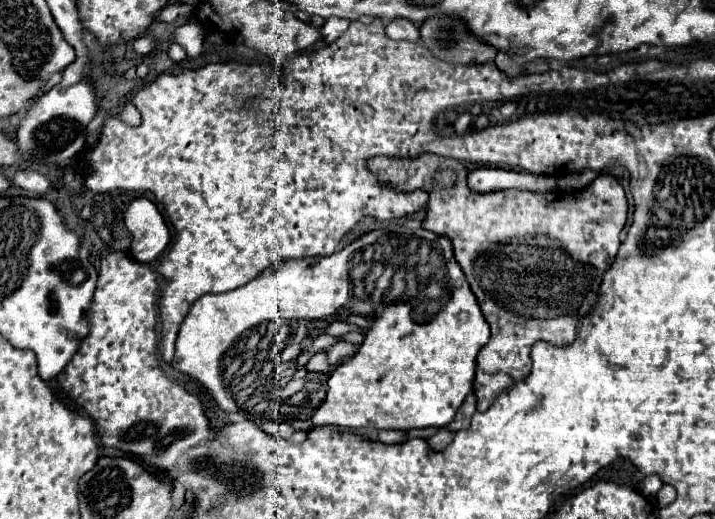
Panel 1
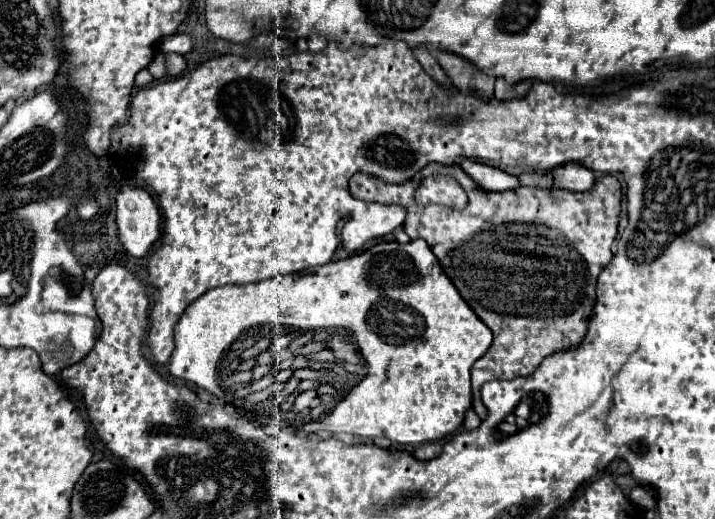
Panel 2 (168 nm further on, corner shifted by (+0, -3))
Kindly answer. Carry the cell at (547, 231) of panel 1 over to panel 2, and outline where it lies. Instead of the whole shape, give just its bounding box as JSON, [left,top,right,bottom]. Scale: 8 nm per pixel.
[350,163,622,419]

